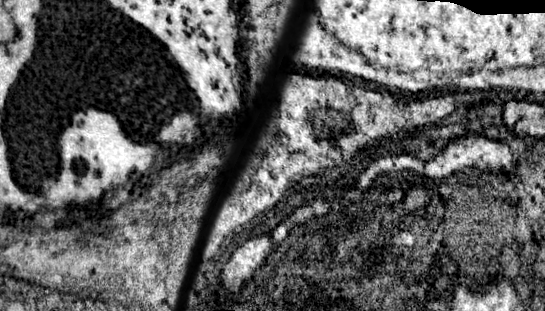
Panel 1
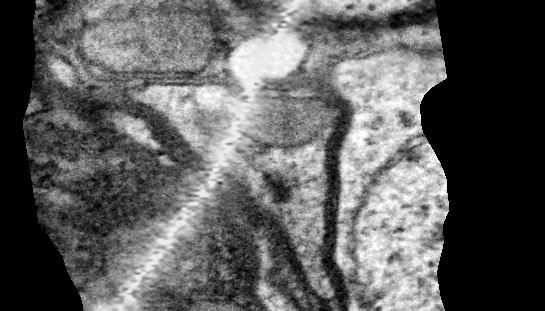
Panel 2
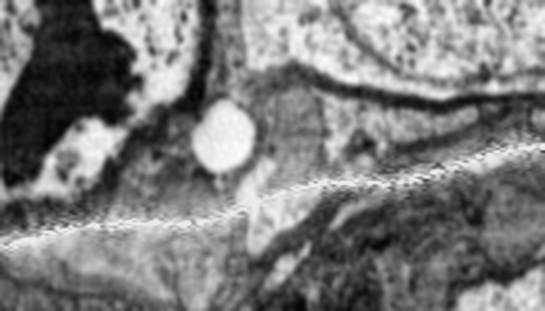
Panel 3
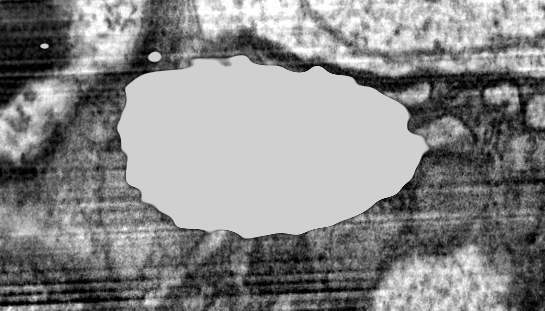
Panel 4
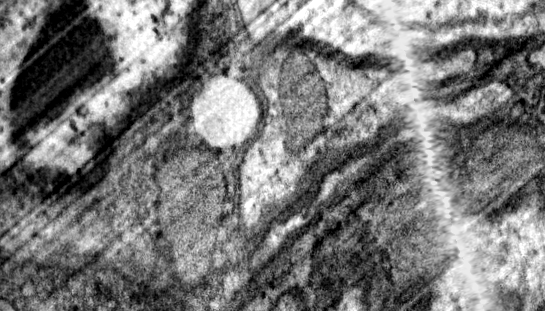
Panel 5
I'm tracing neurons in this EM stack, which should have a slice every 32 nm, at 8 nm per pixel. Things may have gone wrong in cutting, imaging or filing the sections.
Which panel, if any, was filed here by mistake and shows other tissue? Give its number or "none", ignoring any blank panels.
none

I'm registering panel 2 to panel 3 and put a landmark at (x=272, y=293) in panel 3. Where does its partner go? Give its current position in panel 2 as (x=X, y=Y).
(x=111, y=119)

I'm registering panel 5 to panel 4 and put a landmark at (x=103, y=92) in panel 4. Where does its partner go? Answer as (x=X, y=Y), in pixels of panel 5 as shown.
(x=154, y=103)

